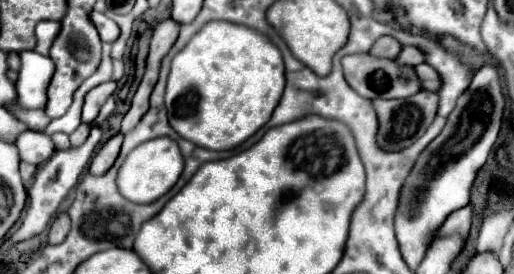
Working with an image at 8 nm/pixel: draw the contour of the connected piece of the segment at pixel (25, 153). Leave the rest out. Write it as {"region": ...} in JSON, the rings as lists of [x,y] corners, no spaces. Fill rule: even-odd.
{"region":[[[26,130],[16,138],[16,146],[20,150],[20,160],[34,166],[46,162],[54,154],[54,142],[44,132]]]}

